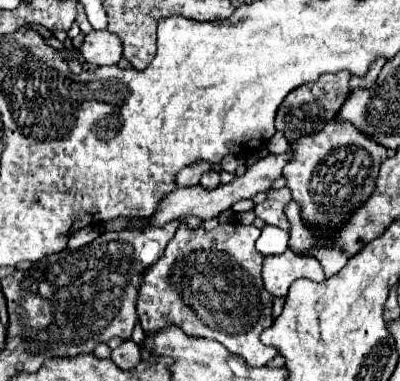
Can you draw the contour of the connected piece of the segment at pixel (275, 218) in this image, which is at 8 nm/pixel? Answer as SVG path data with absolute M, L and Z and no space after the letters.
M287 186L281 190L269 190L267 200L255 206L255 216L261 218L265 224L273 224L289 232L289 220L285 220L285 204L289 204L289 200L291 192Z

